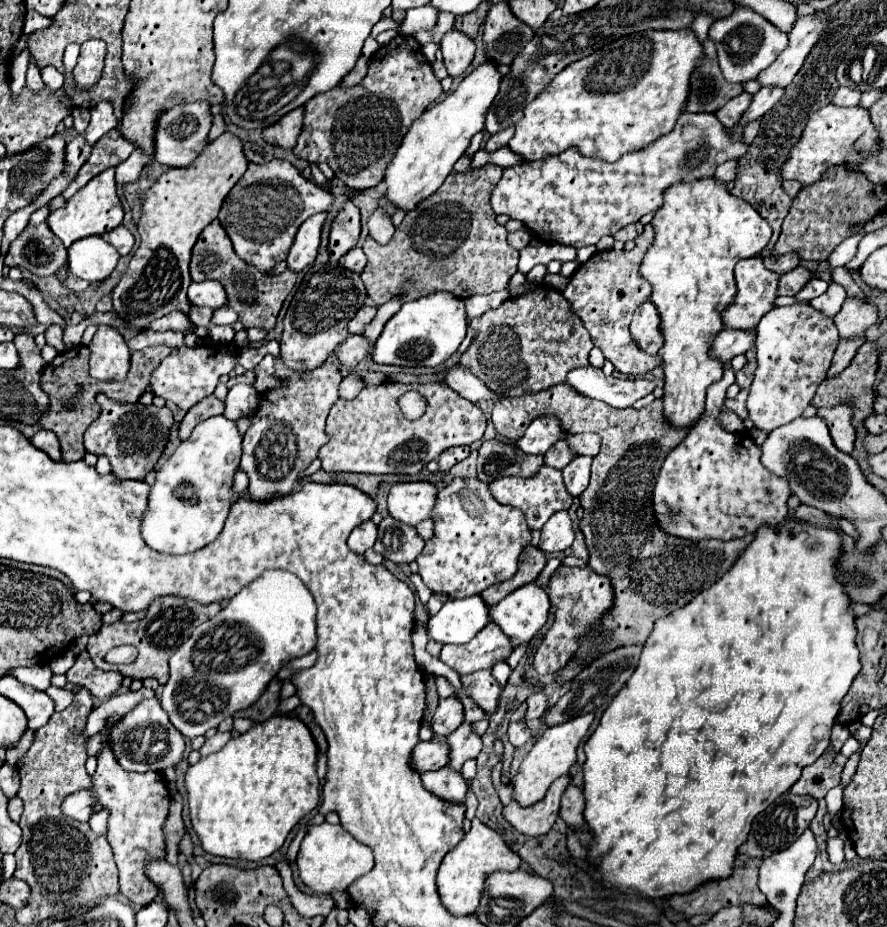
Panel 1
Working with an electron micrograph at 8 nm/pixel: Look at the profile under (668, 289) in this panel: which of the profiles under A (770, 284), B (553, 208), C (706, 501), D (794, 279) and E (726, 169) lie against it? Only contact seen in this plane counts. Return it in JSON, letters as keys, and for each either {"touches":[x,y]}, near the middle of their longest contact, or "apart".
{"A":{"touches":[736,286]},"B":{"touches":[678,183]},"C":{"touches":[706,395]},"D":"apart","E":{"touches":[719,180]}}

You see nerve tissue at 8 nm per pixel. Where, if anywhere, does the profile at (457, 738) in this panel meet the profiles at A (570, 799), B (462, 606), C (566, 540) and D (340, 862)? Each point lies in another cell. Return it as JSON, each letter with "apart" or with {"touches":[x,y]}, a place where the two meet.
{"A":"apart","B":"apart","C":"apart","D":"apart"}

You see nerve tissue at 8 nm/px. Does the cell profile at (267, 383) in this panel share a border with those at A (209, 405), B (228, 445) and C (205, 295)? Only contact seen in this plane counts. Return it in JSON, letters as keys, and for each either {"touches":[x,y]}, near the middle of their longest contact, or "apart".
{"A":"apart","B":"apart","C":"apart"}

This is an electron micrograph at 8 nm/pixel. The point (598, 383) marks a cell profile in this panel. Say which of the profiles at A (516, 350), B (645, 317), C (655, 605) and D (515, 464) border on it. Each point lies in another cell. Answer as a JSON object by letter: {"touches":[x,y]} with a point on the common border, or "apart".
{"A":{"touches":[574,369]},"B":"apart","C":{"touches":[596,399]},"D":"apart"}

